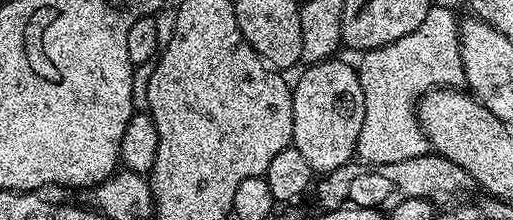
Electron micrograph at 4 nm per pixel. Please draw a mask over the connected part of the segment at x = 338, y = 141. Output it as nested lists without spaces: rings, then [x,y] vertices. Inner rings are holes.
[[[333,57],[325,63],[313,63],[307,70],[292,87],[292,146],[302,153],[313,173],[325,176],[353,162],[363,117],[366,116],[366,103],[359,84],[359,73],[352,63],[343,63],[340,57]]]

